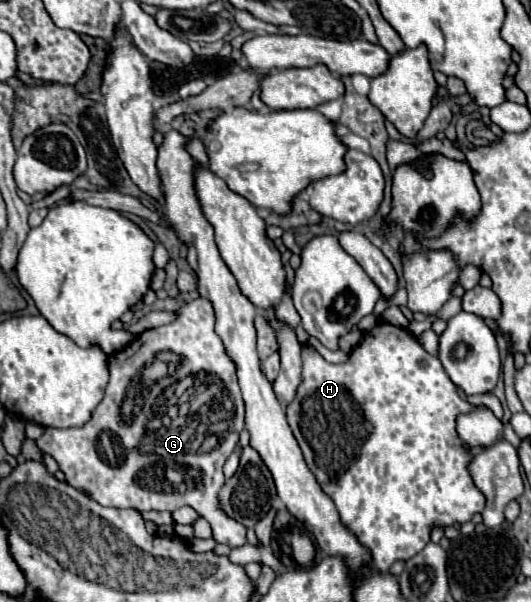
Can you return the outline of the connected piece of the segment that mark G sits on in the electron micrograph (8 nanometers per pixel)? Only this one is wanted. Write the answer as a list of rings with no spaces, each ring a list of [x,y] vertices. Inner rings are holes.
[[[196,298],[192,302],[186,302],[182,304],[178,310],[176,310],[176,320],[164,324],[164,326],[158,326],[158,328],[152,328],[152,330],[146,330],[142,332],[136,340],[132,340],[132,344],[128,344],[124,350],[116,352],[110,356],[108,360],[108,368],[110,368],[110,382],[108,382],[108,388],[106,388],[106,394],[104,394],[104,400],[94,408],[90,420],[80,426],[80,428],[46,428],[44,434],[36,440],[38,448],[44,452],[44,454],[50,454],[60,470],[66,474],[66,482],[70,486],[74,486],[76,490],[82,490],[86,496],[94,498],[94,502],[102,504],[102,506],[114,506],[114,508],[138,508],[138,510],[176,510],[178,506],[192,506],[202,518],[206,518],[210,524],[212,524],[212,530],[214,530],[214,540],[218,544],[226,544],[228,548],[240,548],[244,544],[248,544],[246,540],[246,528],[228,518],[220,508],[218,508],[218,492],[224,484],[224,474],[222,474],[222,466],[226,462],[226,458],[234,452],[234,448],[238,446],[238,436],[244,428],[244,402],[242,402],[242,394],[240,394],[240,388],[238,388],[238,378],[234,374],[234,362],[230,362],[230,356],[226,354],[226,348],[222,346],[222,340],[218,338],[216,330],[214,330],[214,308],[210,306],[210,302],[206,302],[206,298]],[[158,354],[172,354],[174,360],[168,362],[168,368],[166,368],[166,374],[156,378],[150,386],[142,386],[142,370],[148,368],[156,358]]]

